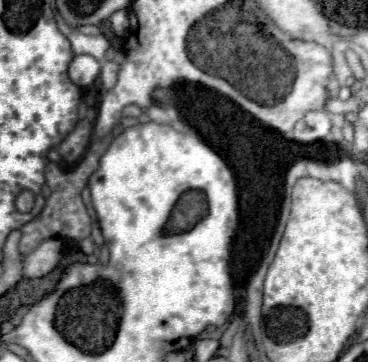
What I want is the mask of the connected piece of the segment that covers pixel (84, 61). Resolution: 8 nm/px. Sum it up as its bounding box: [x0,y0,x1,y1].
[68,54,100,88]

